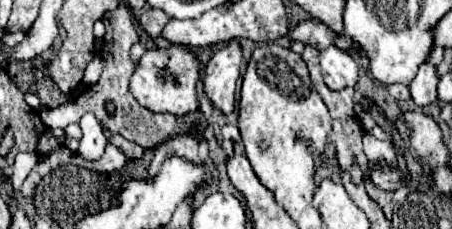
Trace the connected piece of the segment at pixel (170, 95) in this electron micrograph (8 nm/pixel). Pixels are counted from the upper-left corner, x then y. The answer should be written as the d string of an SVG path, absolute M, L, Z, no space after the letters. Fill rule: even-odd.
M169 45L165 49L157 47L157 49L147 51L139 59L137 69L131 77L131 93L143 107L147 107L151 111L167 111L177 117L187 115L187 113L195 113L195 111L199 111L199 95L197 95L199 71L201 71L201 67L199 67L199 59L197 59L195 51L179 47L179 45ZM189 61L191 61L191 67L187 65ZM159 67L171 67L177 73L177 79L191 75L191 81L179 81L179 85L159 85L157 83L157 69Z

